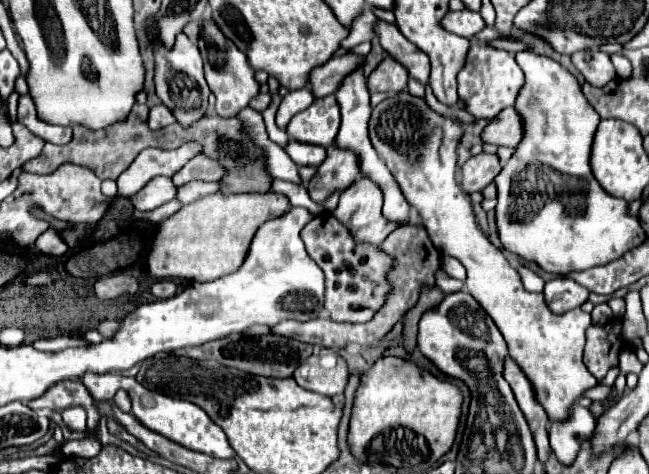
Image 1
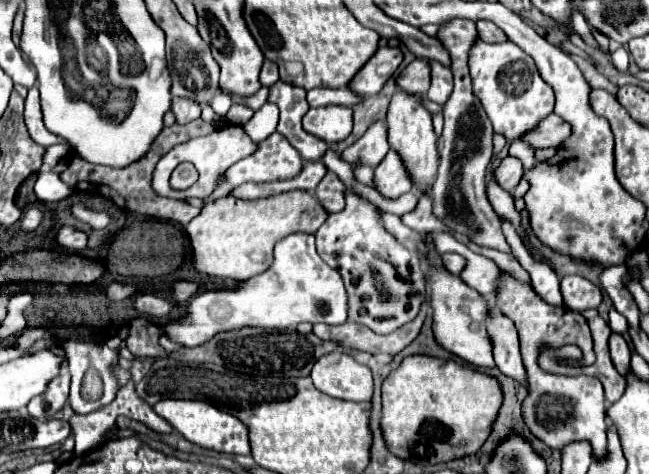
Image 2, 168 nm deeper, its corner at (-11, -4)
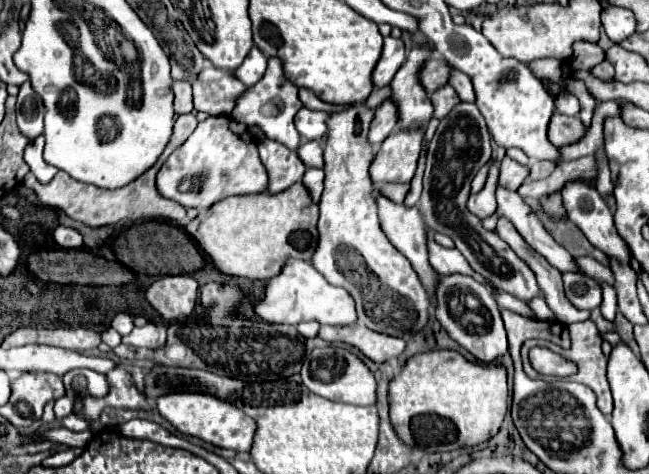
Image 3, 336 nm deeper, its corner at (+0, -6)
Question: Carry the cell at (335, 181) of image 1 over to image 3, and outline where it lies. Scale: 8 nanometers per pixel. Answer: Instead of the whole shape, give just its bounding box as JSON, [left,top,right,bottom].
[369,99,397,145]

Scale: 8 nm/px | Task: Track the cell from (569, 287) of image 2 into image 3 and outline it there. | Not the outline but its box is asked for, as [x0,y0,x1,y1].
[563,273,601,309]

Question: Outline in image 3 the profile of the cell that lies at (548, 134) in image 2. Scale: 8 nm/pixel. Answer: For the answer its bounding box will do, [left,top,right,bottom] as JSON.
[547,111,585,147]

